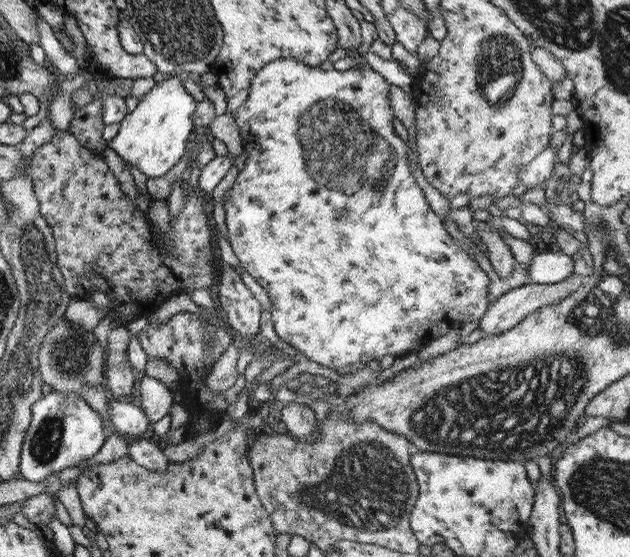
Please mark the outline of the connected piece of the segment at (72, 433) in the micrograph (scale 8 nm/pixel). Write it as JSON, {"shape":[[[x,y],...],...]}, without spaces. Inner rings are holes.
{"shape":[[[52,390],[34,401],[30,412],[18,466],[18,473],[27,481],[41,482],[51,474],[95,456],[105,441],[101,417],[78,394]]]}

